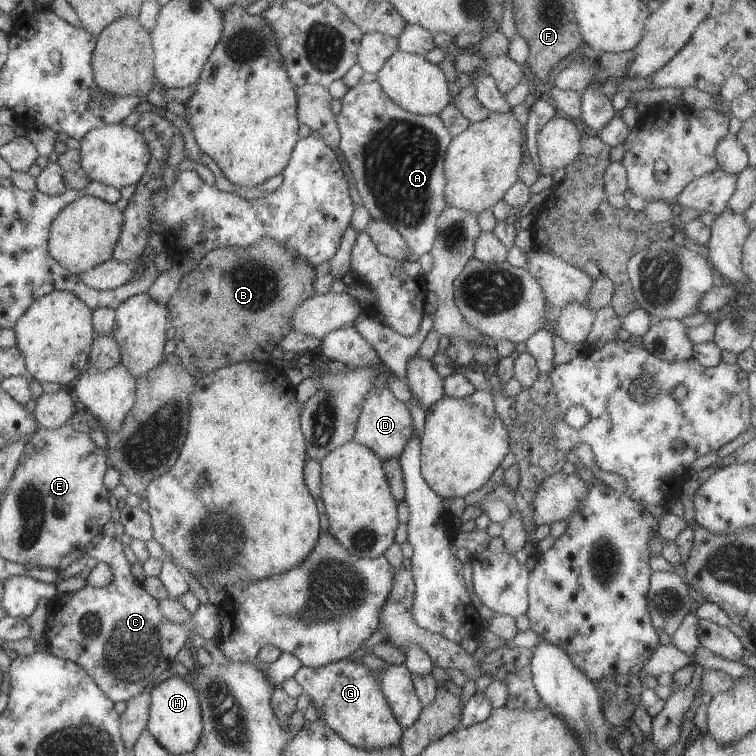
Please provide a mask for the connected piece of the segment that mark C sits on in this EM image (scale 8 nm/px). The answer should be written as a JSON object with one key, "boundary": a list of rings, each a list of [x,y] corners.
{"boundary":[[[108,521],[87,546],[87,554],[96,560],[110,564],[114,580],[110,586],[96,588],[86,585],[73,593],[57,593],[50,601],[45,620],[45,639],[50,652],[60,658],[81,666],[94,679],[102,692],[112,702],[127,702],[146,690],[148,684],[176,662],[176,654],[184,646],[190,634],[200,634],[205,639],[217,639],[220,632],[220,610],[210,603],[200,603],[198,610],[191,614],[190,620],[184,624],[174,624],[164,618],[159,607],[159,600],[152,598],[143,583],[136,580],[130,571],[130,562],[122,551],[122,541],[125,530],[120,521]]]}

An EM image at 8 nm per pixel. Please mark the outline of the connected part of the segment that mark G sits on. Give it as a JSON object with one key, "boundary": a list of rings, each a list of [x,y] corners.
{"boundary":[[[340,659],[322,668],[302,665],[293,677],[302,686],[303,692],[310,696],[313,704],[322,710],[323,721],[352,746],[382,750],[388,746],[401,745],[403,728],[398,724],[386,696],[382,694],[374,672],[362,660]]]}

